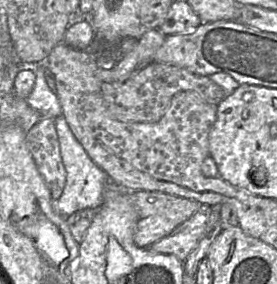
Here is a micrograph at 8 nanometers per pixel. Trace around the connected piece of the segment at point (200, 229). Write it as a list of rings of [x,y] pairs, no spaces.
[[[201,204],[197,211],[184,223],[150,246],[155,253],[174,255],[184,262],[203,236],[212,207]]]

